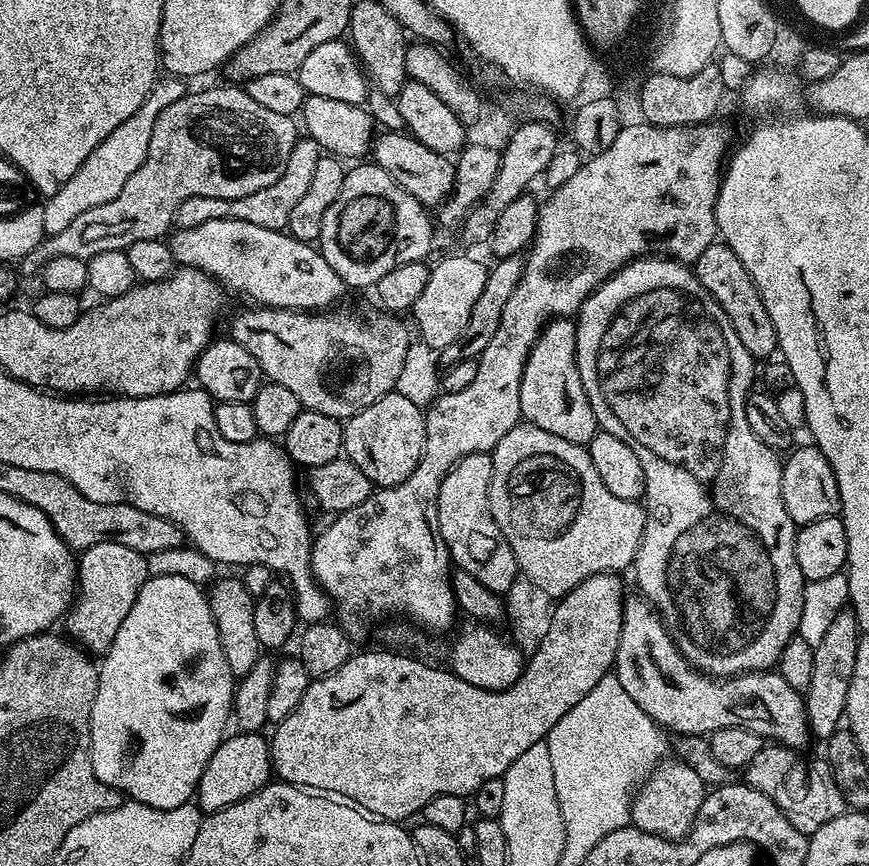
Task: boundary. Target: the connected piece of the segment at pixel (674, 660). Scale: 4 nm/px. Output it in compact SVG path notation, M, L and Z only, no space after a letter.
M639 594L629 595L624 602L622 634L616 651L614 674L618 682L622 682L622 690L626 690L626 694L630 694L634 702L638 702L640 709L669 733L708 738L720 728L738 726L754 730L754 734L764 737L765 741L795 750L802 750L810 741L803 695L784 681L778 671L757 670L717 678L692 667L672 641L671 634L664 627L664 621L654 611L651 602Z

